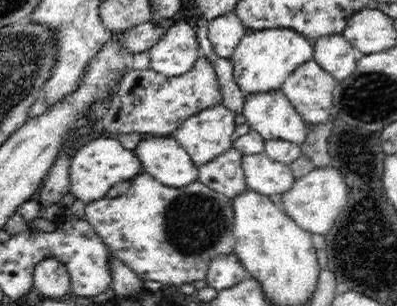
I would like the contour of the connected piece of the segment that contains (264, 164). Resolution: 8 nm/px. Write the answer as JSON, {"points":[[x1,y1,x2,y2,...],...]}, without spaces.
{"points":[[265,152,243,154,242,168,248,188,265,196,287,192,297,179,287,164,271,160]]}

